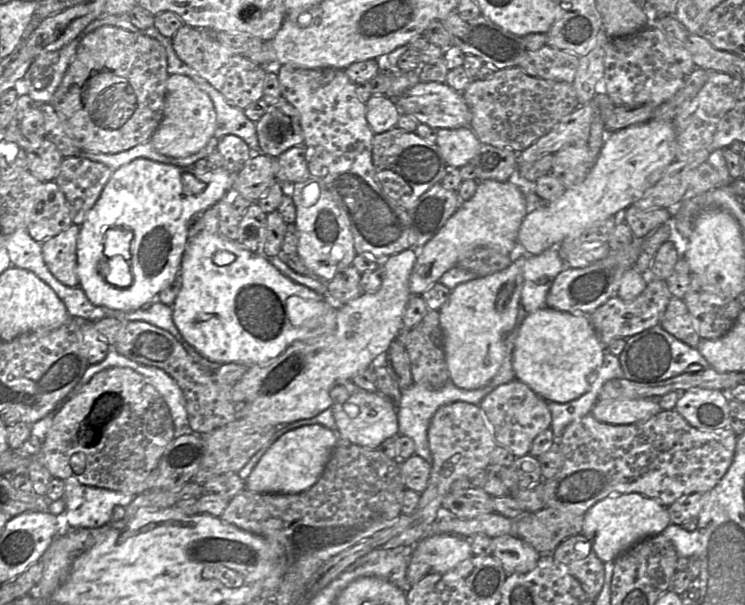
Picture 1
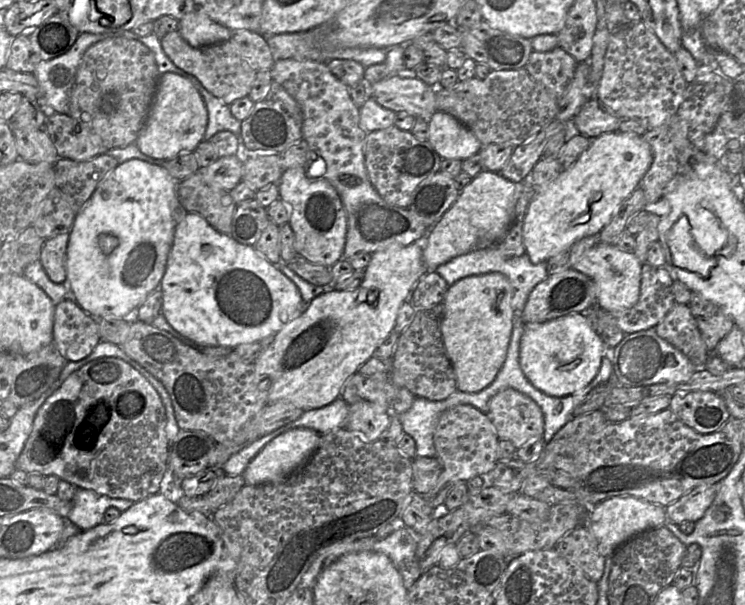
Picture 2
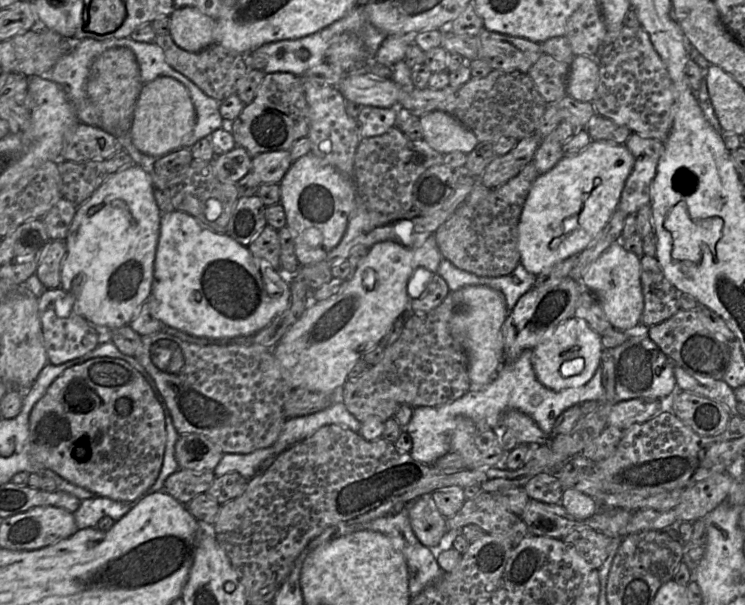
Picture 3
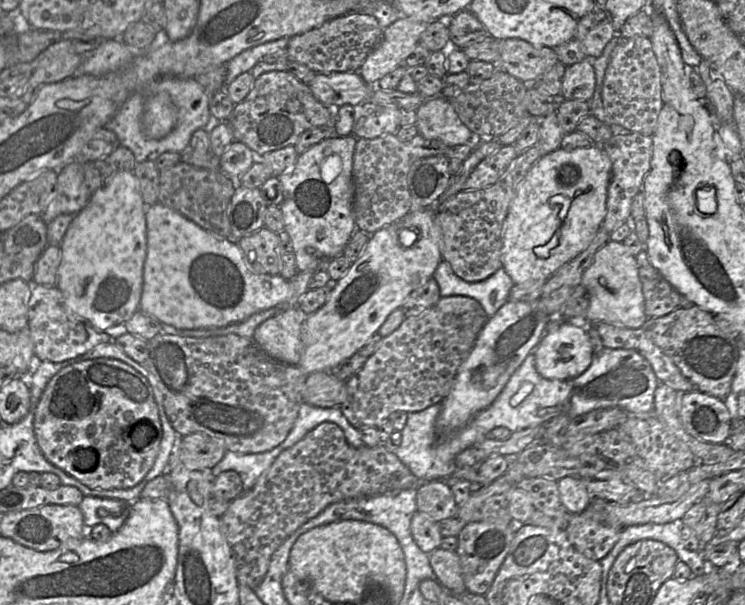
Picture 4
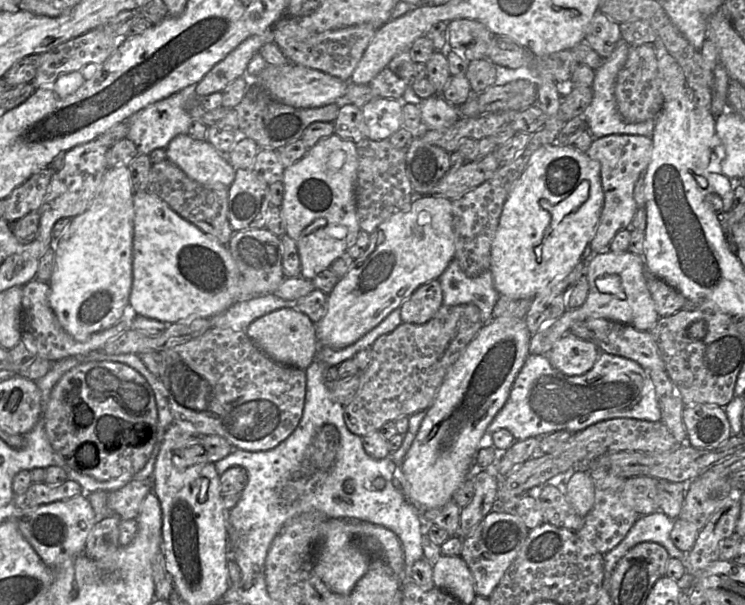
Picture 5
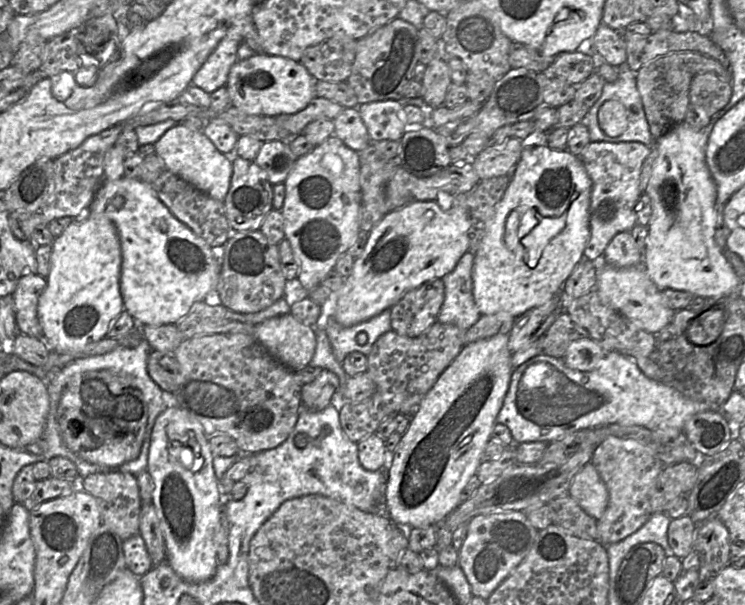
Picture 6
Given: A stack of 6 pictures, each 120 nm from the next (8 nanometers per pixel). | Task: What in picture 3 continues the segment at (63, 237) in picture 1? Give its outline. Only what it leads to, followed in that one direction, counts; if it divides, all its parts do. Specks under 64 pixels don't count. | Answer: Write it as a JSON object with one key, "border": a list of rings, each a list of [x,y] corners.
{"border":[[[52,240],[35,272],[47,289],[55,289],[61,286],[61,265],[65,255],[65,240]]]}

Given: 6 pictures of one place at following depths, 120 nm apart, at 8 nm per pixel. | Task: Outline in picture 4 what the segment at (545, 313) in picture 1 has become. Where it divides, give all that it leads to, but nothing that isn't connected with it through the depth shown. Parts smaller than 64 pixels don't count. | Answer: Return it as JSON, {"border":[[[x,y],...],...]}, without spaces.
{"border":[[[567,321],[544,333],[533,354],[537,372],[543,378],[551,380],[569,380],[582,375],[588,370],[594,357],[586,327],[576,326]]]}

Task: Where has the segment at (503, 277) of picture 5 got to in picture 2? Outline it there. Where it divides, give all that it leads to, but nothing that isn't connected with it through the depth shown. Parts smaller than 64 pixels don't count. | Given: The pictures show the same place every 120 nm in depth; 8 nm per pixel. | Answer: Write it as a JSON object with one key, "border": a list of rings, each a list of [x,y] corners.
{"border":[[[603,133],[591,140],[590,146],[568,169],[544,189],[536,191],[531,200],[523,224],[523,243],[533,264],[547,262],[553,256],[568,249],[578,240],[598,235],[618,212],[620,205],[638,188],[653,160],[650,145],[635,133]]]}

